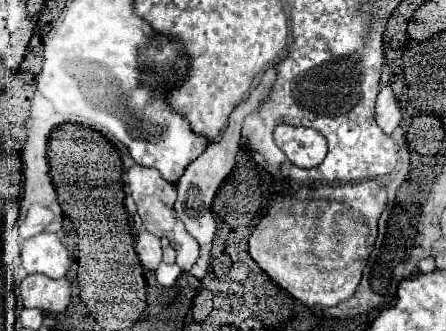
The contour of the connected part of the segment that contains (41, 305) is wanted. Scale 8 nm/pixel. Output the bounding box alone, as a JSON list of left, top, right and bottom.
[21,274,71,314]

